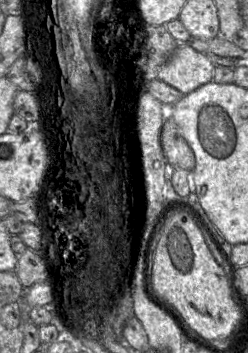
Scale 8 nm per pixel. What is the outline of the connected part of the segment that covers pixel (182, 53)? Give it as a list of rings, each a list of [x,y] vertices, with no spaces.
[[[179,44],[156,78],[187,95],[214,77],[215,65],[205,53],[187,44]]]

